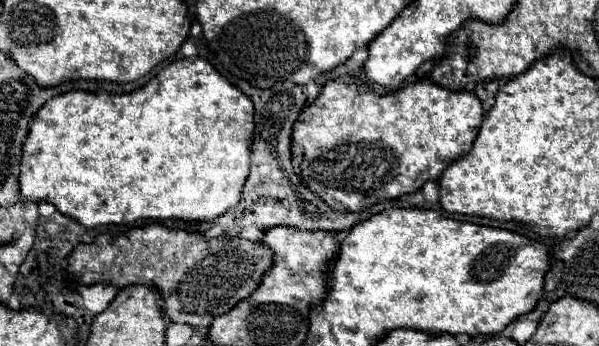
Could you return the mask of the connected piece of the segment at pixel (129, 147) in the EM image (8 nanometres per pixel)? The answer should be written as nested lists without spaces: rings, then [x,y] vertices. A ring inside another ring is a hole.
[[[177,59],[175,63],[163,67],[157,77],[153,77],[145,87],[127,95],[109,95],[109,93],[85,93],[85,91],[69,91],[65,95],[53,97],[35,113],[29,125],[27,141],[23,143],[21,153],[21,173],[19,173],[19,191],[23,201],[35,203],[51,203],[63,215],[79,221],[83,227],[99,227],[99,225],[127,225],[139,219],[147,221],[165,221],[165,219],[181,219],[181,221],[213,221],[233,209],[249,175],[249,155],[251,145],[249,139],[253,137],[253,103],[247,95],[243,95],[237,87],[225,81],[211,63],[203,59]]]

